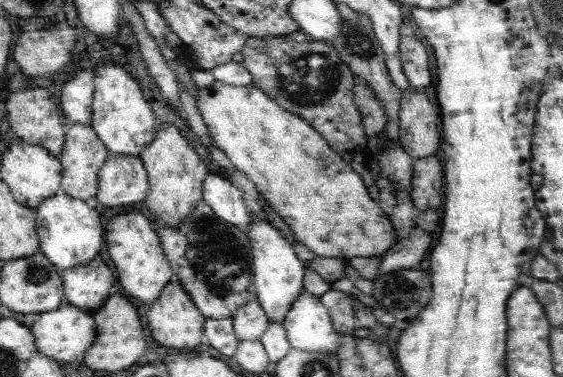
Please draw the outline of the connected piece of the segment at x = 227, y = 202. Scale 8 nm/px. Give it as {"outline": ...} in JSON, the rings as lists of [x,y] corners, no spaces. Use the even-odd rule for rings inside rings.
{"outline":[[[205,175],[203,179],[203,197],[217,217],[231,225],[237,225],[247,234],[251,226],[251,214],[244,202],[241,190],[225,176]]]}

